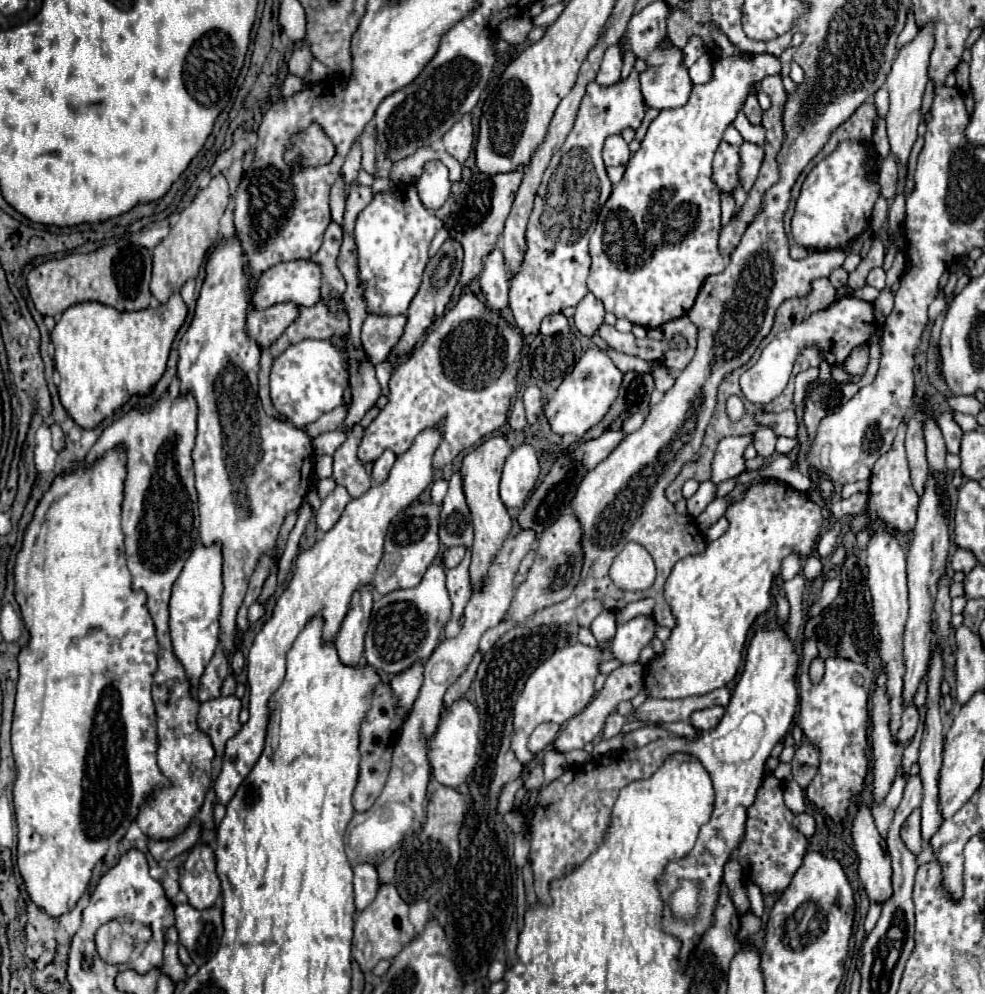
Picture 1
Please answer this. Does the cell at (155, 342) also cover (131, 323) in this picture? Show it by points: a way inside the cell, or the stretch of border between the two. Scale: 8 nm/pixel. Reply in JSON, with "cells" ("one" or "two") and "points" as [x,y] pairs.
{"cells":"one","points":[[137,331]]}

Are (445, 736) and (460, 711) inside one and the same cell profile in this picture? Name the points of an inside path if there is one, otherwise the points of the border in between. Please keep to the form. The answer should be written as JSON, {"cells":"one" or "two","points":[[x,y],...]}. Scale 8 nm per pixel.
{"cells":"one","points":[[453,724]]}

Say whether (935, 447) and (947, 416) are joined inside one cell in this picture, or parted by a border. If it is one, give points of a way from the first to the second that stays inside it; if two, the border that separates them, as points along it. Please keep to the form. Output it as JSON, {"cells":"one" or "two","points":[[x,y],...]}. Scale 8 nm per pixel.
{"cells":"two","points":[[935,418],[938,427],[942,432],[942,437],[944,438],[947,452]]}

